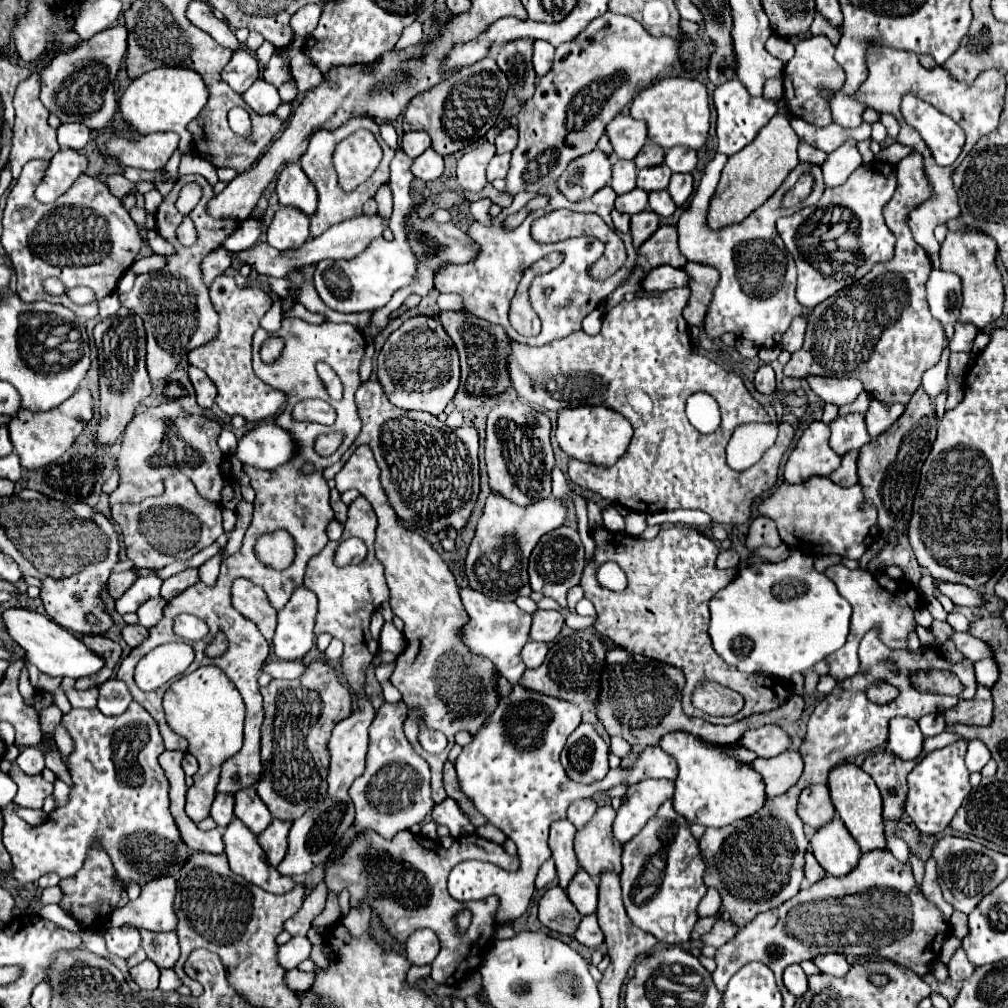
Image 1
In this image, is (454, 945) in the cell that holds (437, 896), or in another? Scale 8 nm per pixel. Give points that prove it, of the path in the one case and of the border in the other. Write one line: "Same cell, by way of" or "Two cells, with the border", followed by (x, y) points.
Same cell, by way of (438, 921)

